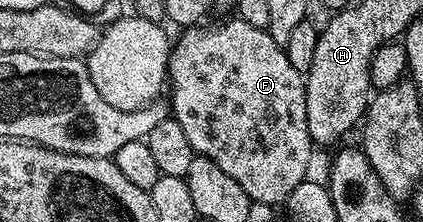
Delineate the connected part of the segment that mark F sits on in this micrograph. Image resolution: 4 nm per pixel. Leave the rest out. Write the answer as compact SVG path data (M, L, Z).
M231 17L227 23L218 23L215 27L206 27L207 25L195 25L187 27L181 32L182 36L176 39L170 53L170 66L168 68L168 107L172 112L172 117L180 121L184 133L188 137L188 142L192 144L195 155L203 155L205 159L211 159L255 204L258 203L278 203L285 204L286 198L302 182L308 179L306 170L310 167L310 150L312 144L310 134L308 133L308 121L306 120L306 81L303 72L292 69L292 63L288 61L283 44L272 41L270 32L264 27L248 25L248 21L237 17Z

